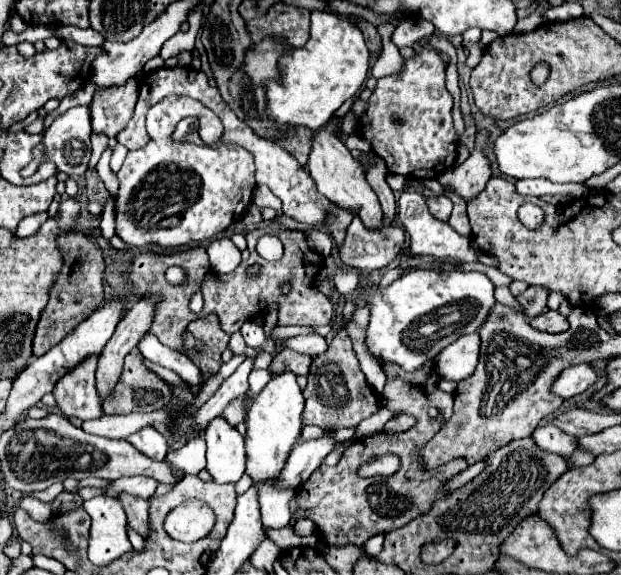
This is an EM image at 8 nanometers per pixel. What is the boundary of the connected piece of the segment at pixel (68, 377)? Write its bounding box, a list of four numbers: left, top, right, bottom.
[53,357,103,421]

